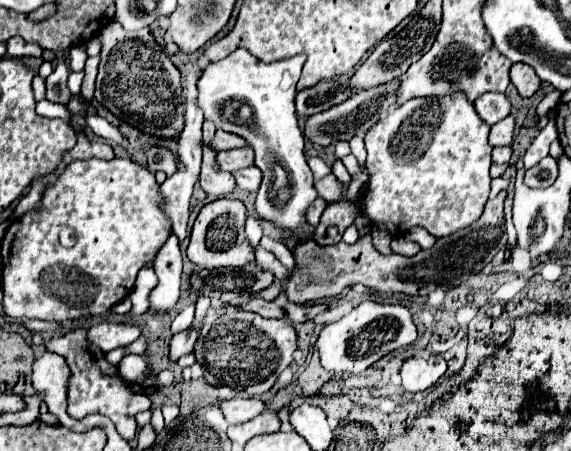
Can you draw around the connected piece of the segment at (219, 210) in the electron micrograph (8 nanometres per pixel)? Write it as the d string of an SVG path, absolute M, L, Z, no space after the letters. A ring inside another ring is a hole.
M222 198L222 200L214 200L214 202L206 204L200 210L200 214L192 226L190 244L186 250L190 262L200 268L208 268L208 270L222 268L222 266L242 268L244 264L248 264L254 258L254 250L250 248L246 236L244 236L244 222L246 222L246 208L240 200ZM212 224L216 224L216 244L214 246L208 244L208 232L210 232Z

